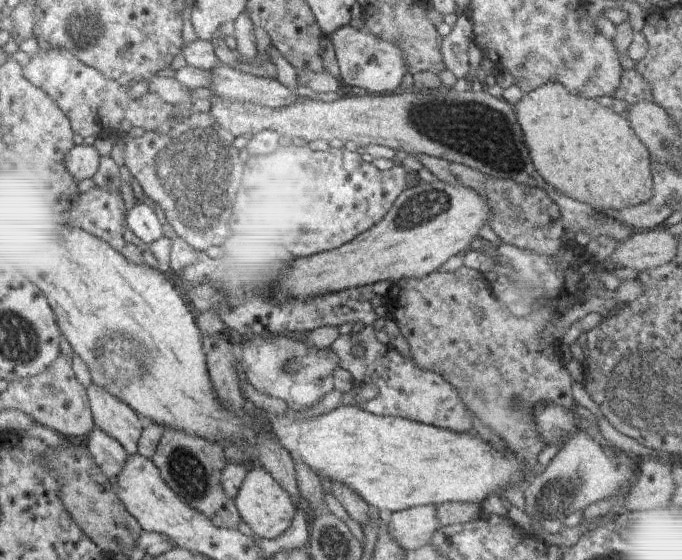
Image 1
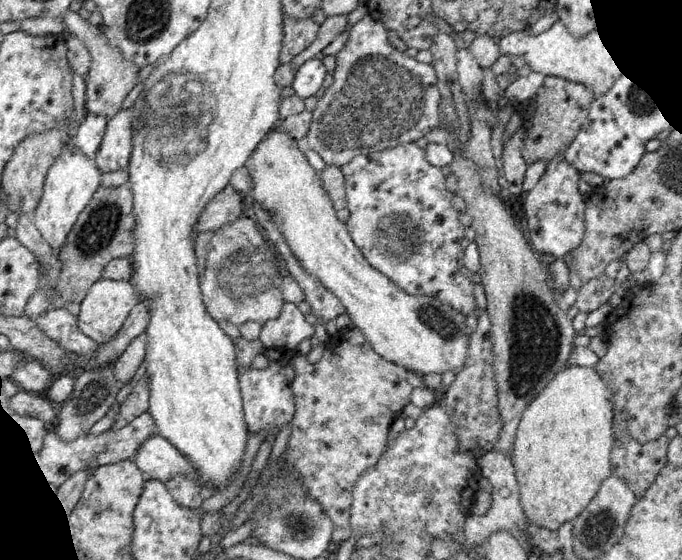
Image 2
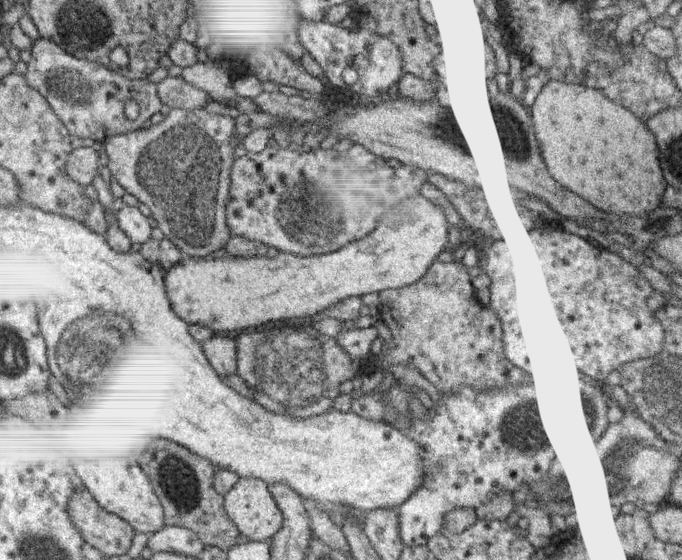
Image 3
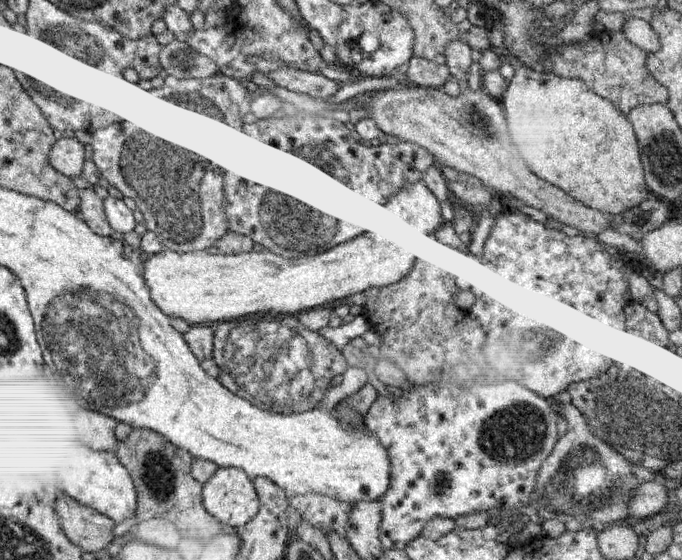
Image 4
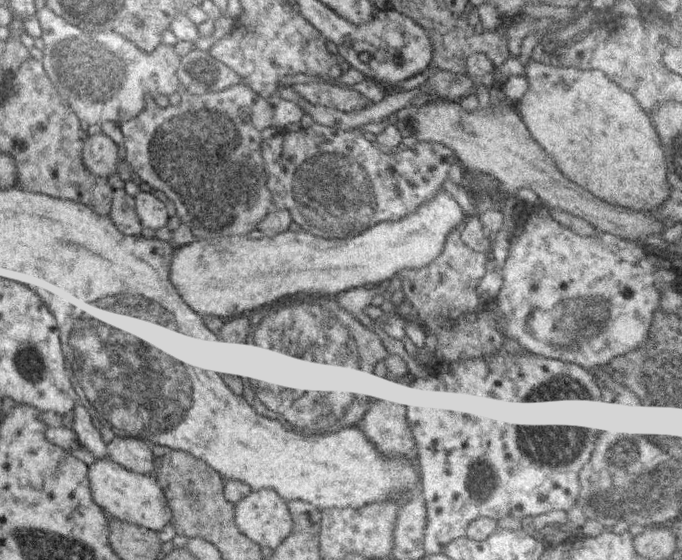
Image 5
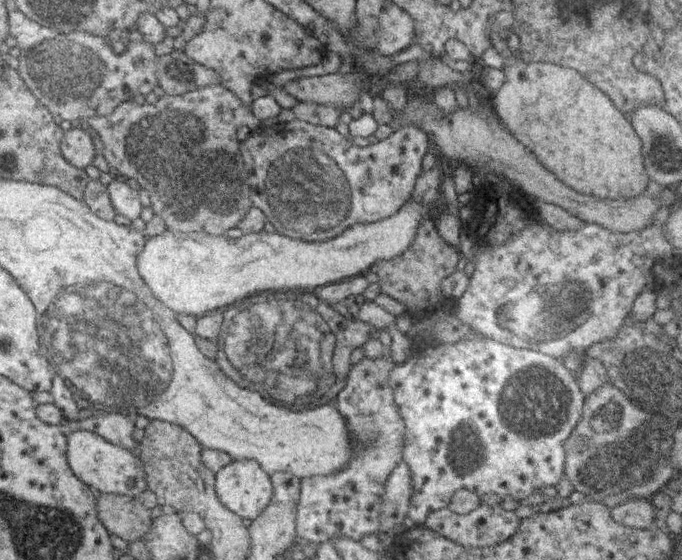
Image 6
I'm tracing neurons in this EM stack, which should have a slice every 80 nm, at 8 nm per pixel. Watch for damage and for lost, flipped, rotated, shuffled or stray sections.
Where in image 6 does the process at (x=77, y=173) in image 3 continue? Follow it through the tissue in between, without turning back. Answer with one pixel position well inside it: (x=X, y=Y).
(x=78, y=148)

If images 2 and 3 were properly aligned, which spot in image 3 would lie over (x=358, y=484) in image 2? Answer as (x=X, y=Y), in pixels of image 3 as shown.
(x=513, y=356)

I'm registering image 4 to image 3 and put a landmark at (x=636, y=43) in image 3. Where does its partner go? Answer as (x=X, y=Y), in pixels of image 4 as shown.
(x=611, y=33)

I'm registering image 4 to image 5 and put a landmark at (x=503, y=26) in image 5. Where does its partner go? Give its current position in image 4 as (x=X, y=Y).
(x=491, y=20)

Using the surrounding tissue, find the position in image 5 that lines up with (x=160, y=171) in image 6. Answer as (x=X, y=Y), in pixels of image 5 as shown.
(x=187, y=177)

